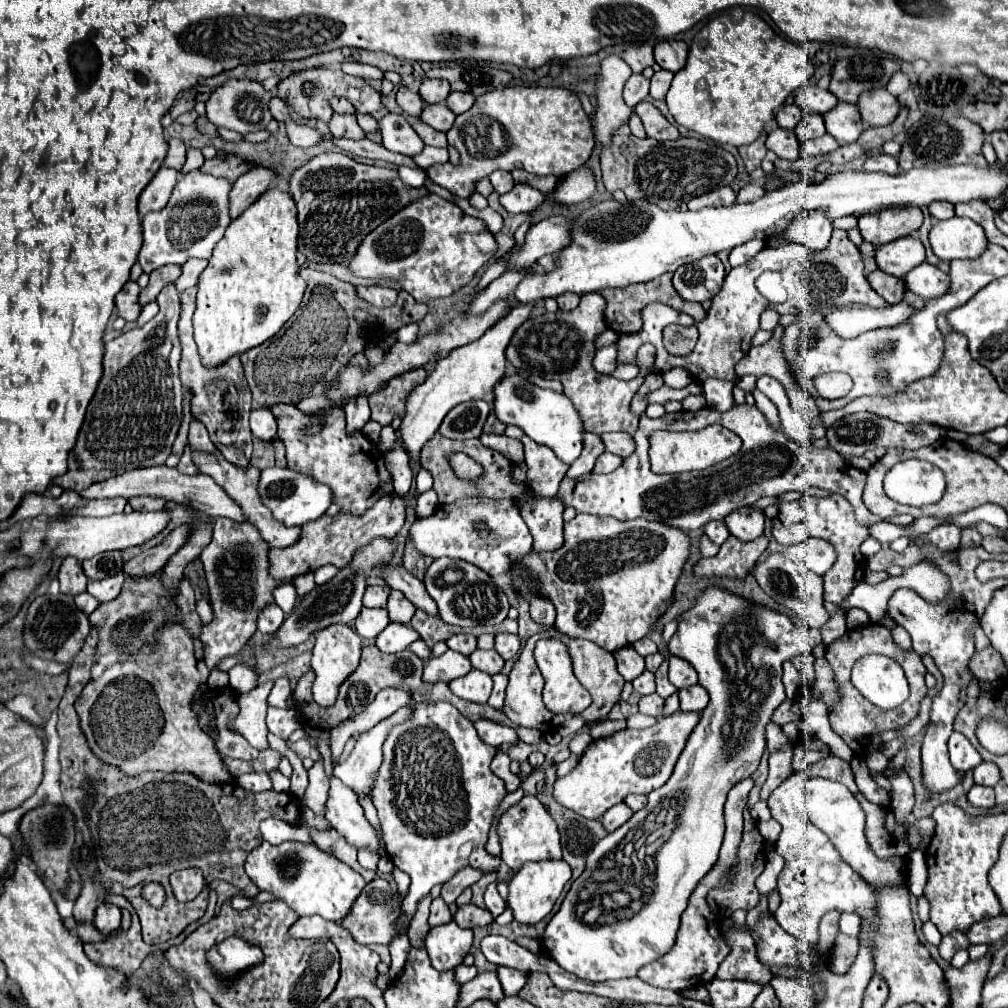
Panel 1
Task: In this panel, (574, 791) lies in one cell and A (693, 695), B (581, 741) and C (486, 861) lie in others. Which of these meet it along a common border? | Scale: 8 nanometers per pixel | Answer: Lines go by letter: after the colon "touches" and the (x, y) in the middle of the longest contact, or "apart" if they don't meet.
A: touches (690, 711)
B: touches (585, 749)
C: apart

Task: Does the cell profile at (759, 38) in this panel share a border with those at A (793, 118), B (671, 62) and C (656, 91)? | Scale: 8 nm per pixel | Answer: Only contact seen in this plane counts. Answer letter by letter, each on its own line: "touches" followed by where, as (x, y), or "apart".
A: touches (776, 113)
B: touches (685, 62)
C: touches (669, 86)

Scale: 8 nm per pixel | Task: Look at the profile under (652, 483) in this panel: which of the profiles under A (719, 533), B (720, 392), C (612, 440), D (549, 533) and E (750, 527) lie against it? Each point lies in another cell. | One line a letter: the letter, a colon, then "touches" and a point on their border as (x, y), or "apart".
A: touches (711, 520)
B: touches (720, 409)
C: touches (634, 447)
D: touches (560, 499)
E: touches (736, 509)

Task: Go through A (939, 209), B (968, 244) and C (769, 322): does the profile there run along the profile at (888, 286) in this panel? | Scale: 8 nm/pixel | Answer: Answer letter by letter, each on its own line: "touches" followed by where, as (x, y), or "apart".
A: apart
B: apart
C: apart

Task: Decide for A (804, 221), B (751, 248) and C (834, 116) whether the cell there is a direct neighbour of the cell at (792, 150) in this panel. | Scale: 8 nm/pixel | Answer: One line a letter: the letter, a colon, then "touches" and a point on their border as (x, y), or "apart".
A: apart
B: apart
C: apart

